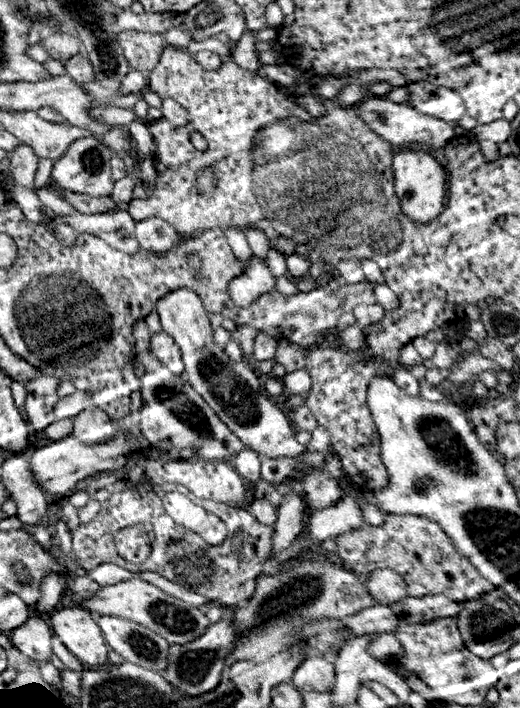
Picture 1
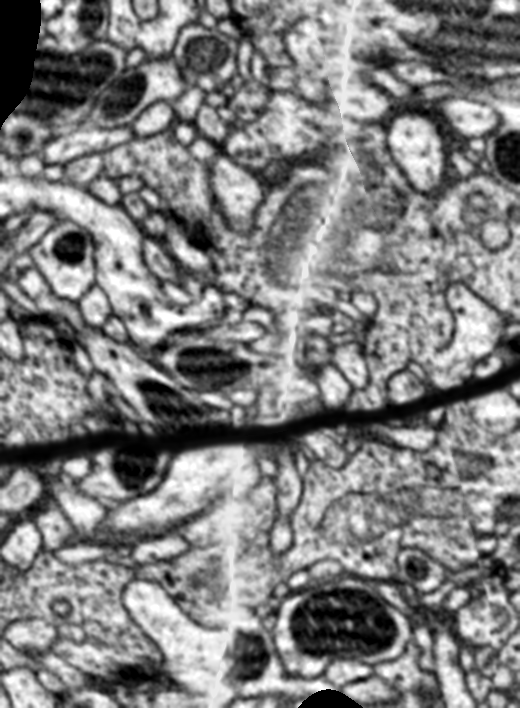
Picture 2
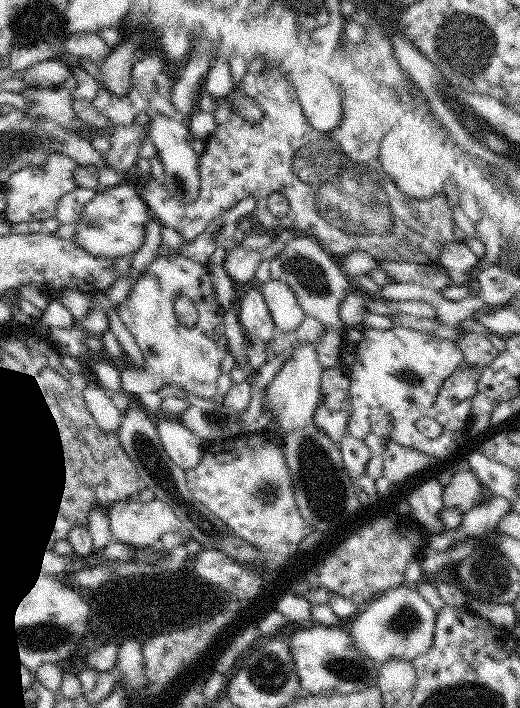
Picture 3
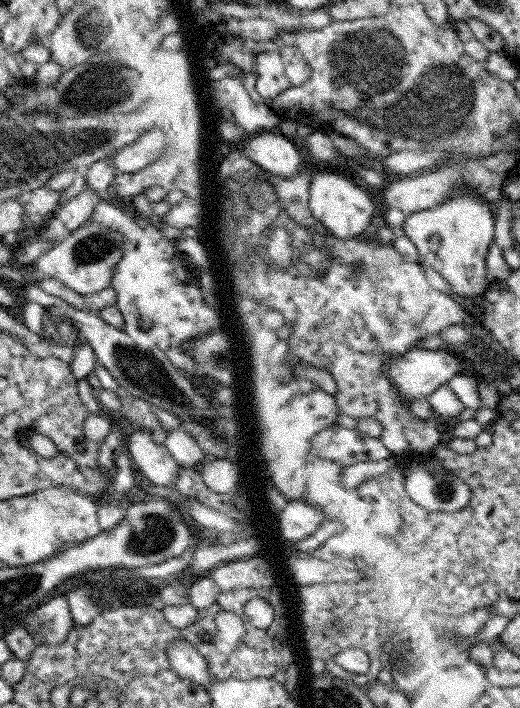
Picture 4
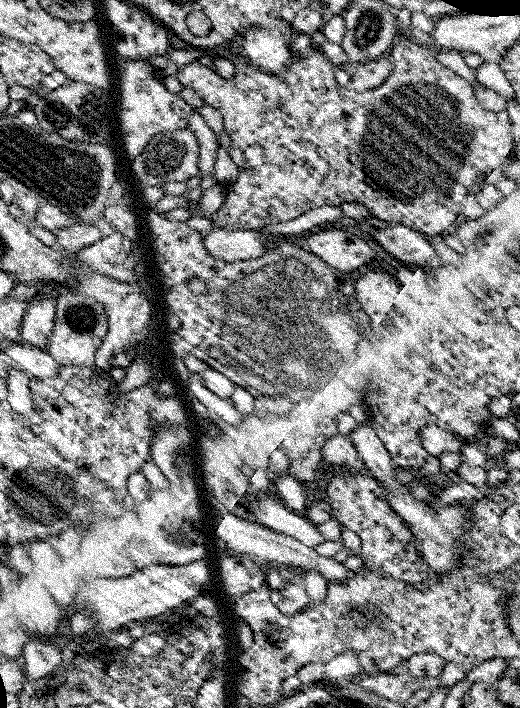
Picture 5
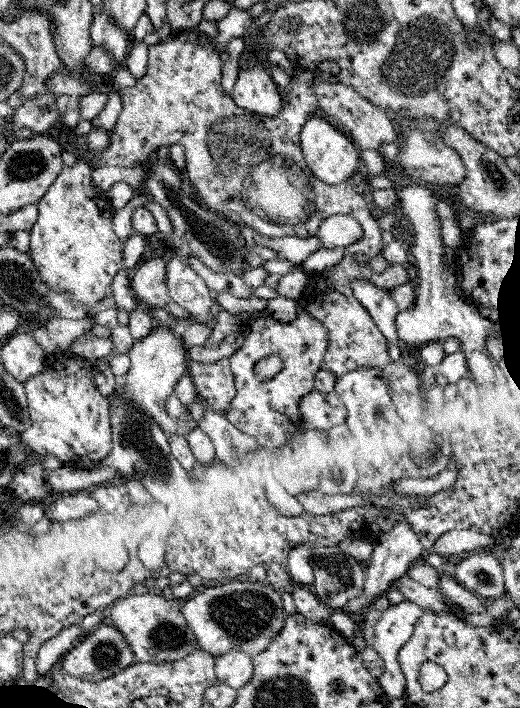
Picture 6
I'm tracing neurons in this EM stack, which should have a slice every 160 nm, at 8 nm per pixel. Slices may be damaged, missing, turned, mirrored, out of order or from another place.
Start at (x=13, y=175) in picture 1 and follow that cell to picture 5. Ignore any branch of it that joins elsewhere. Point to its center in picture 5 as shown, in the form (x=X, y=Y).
(x=4, y=322)

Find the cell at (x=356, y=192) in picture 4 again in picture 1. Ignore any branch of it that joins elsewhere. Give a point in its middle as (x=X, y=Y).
(x=419, y=181)

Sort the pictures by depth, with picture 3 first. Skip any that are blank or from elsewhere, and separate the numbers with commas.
3, 6, 4, 2, 5, 1

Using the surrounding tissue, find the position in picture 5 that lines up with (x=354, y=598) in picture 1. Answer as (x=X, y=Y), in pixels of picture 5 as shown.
(x=388, y=690)

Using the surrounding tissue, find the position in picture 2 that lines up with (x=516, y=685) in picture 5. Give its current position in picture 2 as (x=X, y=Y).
(x=494, y=564)

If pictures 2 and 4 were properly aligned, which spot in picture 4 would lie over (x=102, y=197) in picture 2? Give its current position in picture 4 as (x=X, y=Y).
(x=103, y=214)

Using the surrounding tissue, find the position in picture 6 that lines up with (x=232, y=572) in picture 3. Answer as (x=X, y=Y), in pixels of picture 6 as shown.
(x=41, y=489)

